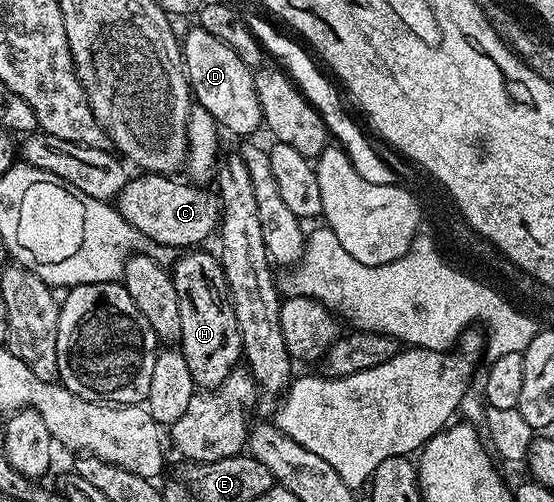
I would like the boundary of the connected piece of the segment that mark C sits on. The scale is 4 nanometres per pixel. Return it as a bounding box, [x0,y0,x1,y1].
[117,174,221,250]

